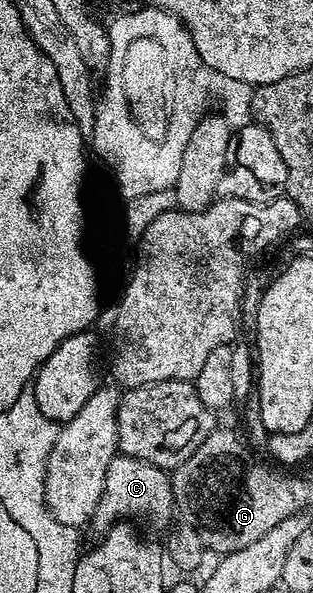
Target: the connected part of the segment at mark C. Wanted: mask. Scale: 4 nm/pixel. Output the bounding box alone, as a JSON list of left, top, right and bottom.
[92,455,174,531]

